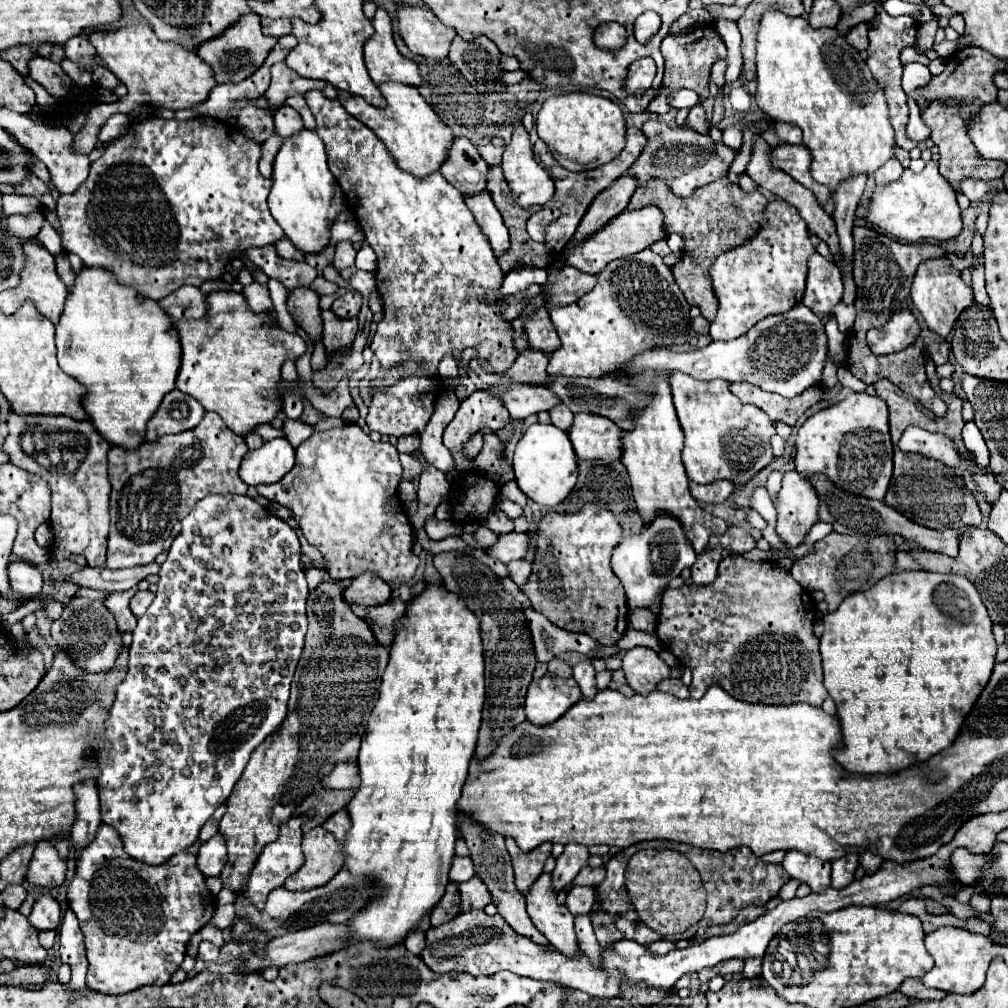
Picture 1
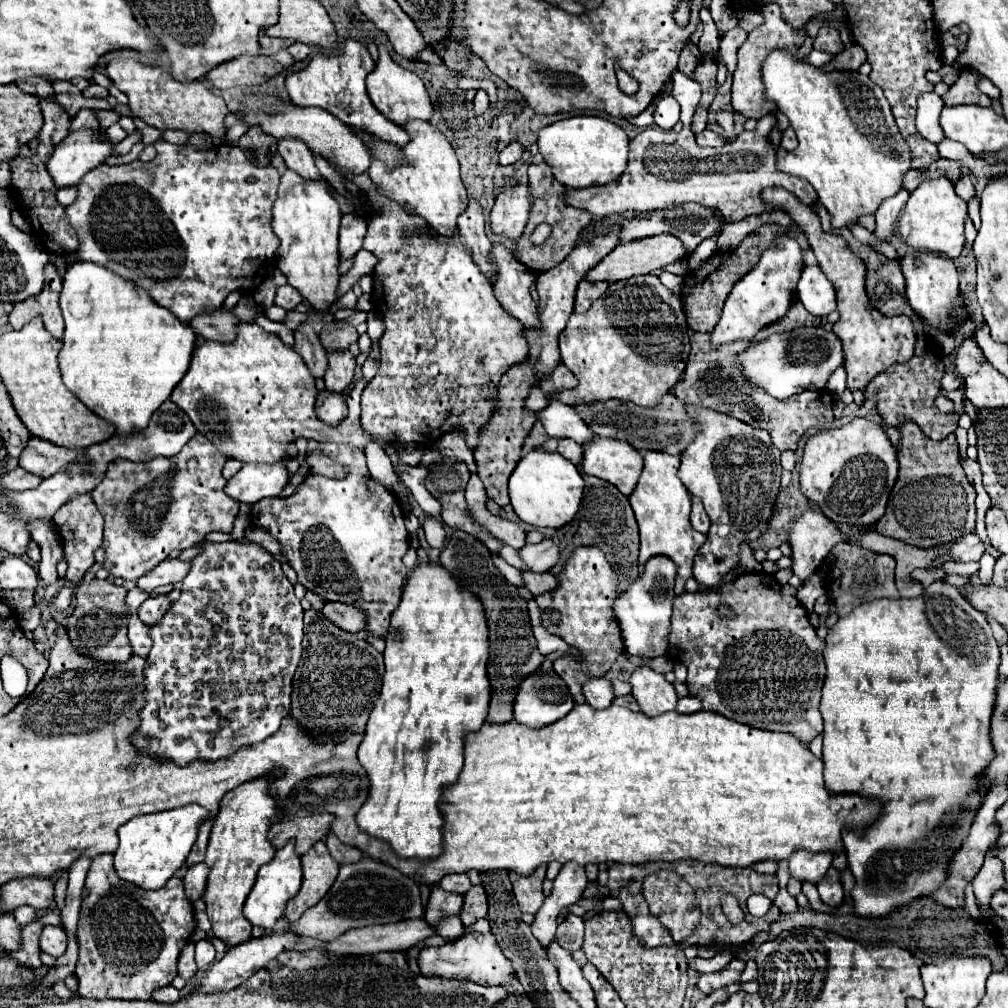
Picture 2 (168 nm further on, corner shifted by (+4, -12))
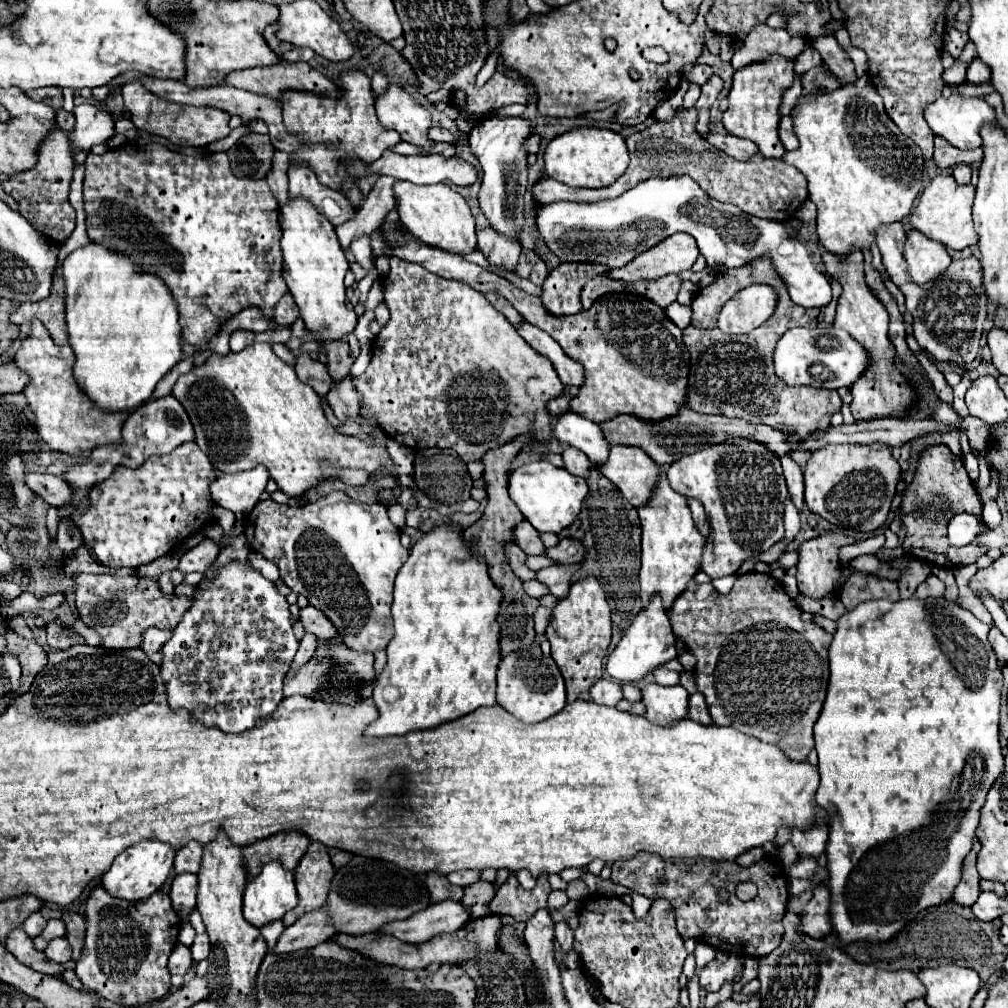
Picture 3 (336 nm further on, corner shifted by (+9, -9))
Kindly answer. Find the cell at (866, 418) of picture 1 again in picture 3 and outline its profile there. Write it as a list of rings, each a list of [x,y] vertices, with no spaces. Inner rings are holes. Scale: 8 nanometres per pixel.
[[[827,445],[811,455],[805,465],[805,503],[811,513],[821,515],[825,521],[853,531],[875,531],[885,525],[895,497],[895,487],[901,479],[901,469],[887,445]]]

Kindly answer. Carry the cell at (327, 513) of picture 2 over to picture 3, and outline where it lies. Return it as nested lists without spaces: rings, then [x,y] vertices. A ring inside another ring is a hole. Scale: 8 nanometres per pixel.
[[[335,491],[317,503],[309,503],[297,509],[287,505],[259,501],[257,507],[245,519],[245,537],[249,547],[275,563],[281,573],[281,581],[297,595],[305,595],[309,603],[325,613],[335,625],[337,639],[353,651],[381,651],[393,637],[393,581],[401,565],[407,561],[409,549],[399,543],[399,529],[389,521],[387,507],[383,503],[357,505],[349,495]]]

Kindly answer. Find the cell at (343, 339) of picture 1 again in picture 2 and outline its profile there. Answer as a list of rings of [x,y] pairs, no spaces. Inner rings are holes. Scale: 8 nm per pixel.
[[[348,350],[328,352],[328,368],[324,374],[326,388],[332,392],[342,392],[354,378],[356,358]]]

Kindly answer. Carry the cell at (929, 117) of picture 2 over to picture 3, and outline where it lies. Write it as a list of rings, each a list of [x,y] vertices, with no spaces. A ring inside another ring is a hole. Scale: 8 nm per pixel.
[[[935,137],[935,153],[933,153],[933,161],[939,169],[947,169],[947,167],[955,167],[961,163],[977,163],[983,157],[983,149],[975,149],[975,151],[961,151],[955,149],[953,145],[949,145],[943,137]]]

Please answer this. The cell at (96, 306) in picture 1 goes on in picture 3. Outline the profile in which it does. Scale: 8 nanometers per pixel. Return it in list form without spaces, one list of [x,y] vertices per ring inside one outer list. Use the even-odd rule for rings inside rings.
[[[89,243],[73,251],[61,265],[67,285],[67,325],[69,343],[75,351],[75,379],[79,387],[105,411],[133,411],[151,399],[157,383],[181,361],[181,327],[177,323],[177,303],[167,285],[153,273],[145,273],[127,255],[105,245]]]

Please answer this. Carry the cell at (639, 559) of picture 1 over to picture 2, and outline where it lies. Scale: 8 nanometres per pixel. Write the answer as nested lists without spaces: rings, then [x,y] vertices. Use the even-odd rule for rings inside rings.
[[[652,556],[644,564],[644,572],[630,582],[630,586],[620,592],[614,600],[614,614],[622,628],[622,638],[628,654],[634,656],[666,656],[668,628],[674,600],[674,578],[678,566],[668,556]]]

